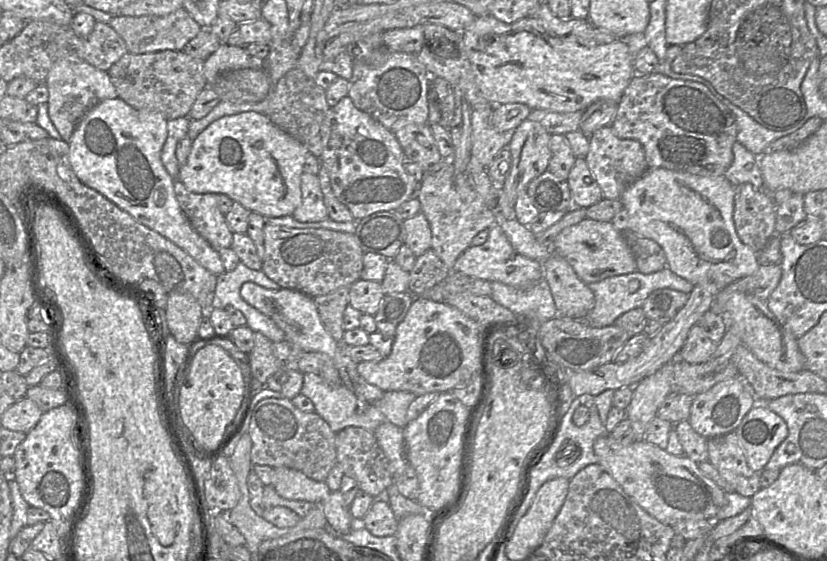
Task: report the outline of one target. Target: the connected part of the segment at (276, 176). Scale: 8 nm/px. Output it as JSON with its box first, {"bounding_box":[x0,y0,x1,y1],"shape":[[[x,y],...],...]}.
{"bounding_box":[175,112,309,219],"shape":[[[242,112],[214,121],[196,137],[175,181],[181,181],[193,193],[227,195],[234,202],[266,219],[293,215],[301,203],[301,177],[309,154],[309,150],[300,141],[278,128],[264,113]]]}

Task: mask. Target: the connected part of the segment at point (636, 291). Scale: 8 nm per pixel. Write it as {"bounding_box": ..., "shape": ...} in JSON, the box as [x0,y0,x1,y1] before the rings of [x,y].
{"bounding_box":[583,266,694,327],"shape":[[[668,266],[651,274],[634,271],[629,274],[612,276],[599,282],[589,284],[595,297],[595,305],[583,319],[593,327],[604,327],[614,324],[615,320],[627,311],[641,307],[647,297],[655,290],[669,288],[690,294],[694,285],[676,275]]]}

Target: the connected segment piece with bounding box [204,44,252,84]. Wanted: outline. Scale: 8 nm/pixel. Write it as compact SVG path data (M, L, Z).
M221 44L204 61L204 75L207 83L214 83L223 72L249 68L251 57L246 47Z

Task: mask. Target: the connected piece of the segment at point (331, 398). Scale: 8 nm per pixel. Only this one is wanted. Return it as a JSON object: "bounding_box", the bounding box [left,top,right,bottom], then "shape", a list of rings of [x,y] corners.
{"bounding_box":[300,374,417,433],"shape":[[[319,374],[304,375],[304,382],[300,394],[308,397],[315,407],[315,412],[329,425],[335,433],[346,427],[360,427],[374,431],[384,422],[391,422],[397,427],[404,428],[408,422],[406,413],[409,405],[417,397],[408,391],[387,391],[383,397],[375,402],[359,400],[357,395],[344,384],[330,385]]]}

